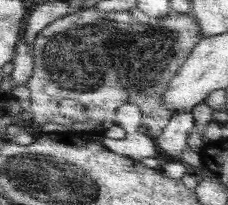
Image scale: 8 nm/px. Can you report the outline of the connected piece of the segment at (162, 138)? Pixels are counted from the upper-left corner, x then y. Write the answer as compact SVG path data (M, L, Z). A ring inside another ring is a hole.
M172 114L169 123L155 140L160 157L182 162L187 169L194 171L203 166L203 159L187 144L187 137L193 131L193 114Z

